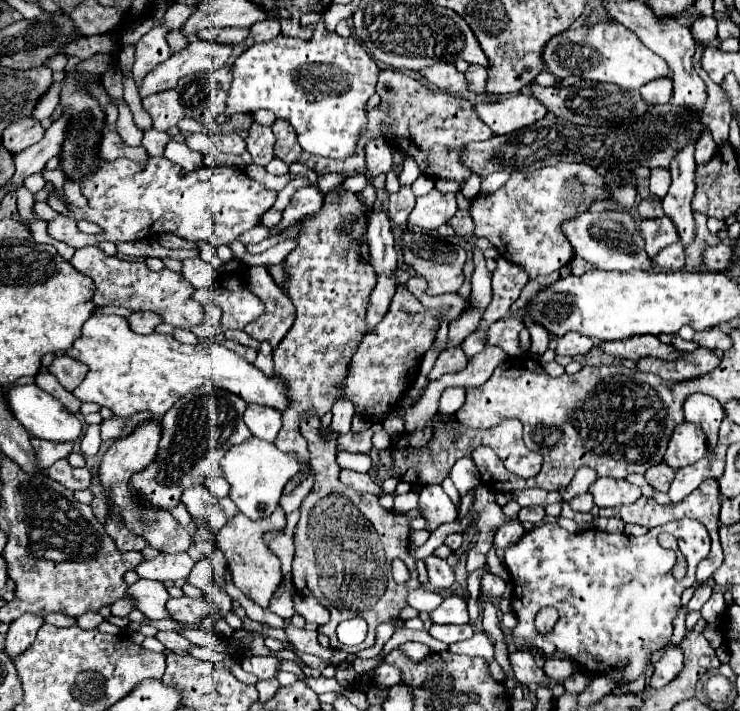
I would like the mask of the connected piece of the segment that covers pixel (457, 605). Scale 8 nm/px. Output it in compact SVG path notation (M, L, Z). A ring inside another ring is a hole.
M449 596L431 614L431 620L435 624L467 624L469 622L467 602L463 598L459 598L459 596Z

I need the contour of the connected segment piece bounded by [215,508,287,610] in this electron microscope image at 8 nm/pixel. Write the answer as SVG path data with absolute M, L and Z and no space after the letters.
M277 508L269 518L263 518L261 522L253 522L249 518L245 518L241 512L227 522L225 528L221 528L221 534L217 534L215 542L217 546L223 550L231 576L233 576L233 584L253 602L257 602L263 610L269 608L269 600L273 598L279 582L281 582L281 562L279 558L263 544L263 534L275 528L283 528L285 526L285 512L281 508Z

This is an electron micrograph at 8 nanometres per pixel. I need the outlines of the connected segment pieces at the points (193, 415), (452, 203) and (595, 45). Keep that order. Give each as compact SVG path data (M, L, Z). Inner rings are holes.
M187 394L177 404L171 406L171 410L165 412L161 418L161 440L155 460L143 468L141 472L135 472L129 480L129 488L145 508L159 508L159 510L173 510L181 502L181 494L191 486L201 486L207 478L223 476L219 460L237 444L243 444L251 438L249 428L243 422L243 412L247 408L247 402L239 396L225 396L225 394Z
M431 190L429 194L417 198L417 204L409 214L409 222L423 230L437 230L441 224L447 224L457 210L459 206L455 194Z
M599 22L591 28L577 28L561 32L543 52L545 68L559 78L565 76L583 76L595 82L611 82L627 90L639 90L651 80L669 78L671 70L665 66L665 60L653 54L629 28L619 22Z

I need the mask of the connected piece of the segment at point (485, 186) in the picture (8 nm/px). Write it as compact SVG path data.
M493 172L493 174L489 174L489 176L483 178L483 182L481 182L479 196L485 196L485 194L491 194L491 192L499 190L509 178L511 178L511 174L507 174L507 172Z

